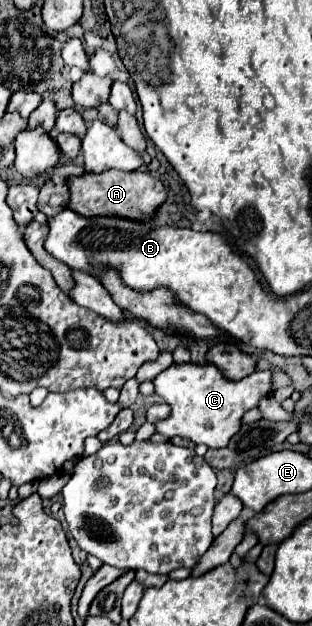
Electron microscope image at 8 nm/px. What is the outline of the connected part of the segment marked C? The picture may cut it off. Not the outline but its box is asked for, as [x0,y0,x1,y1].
[154,364,272,448]

